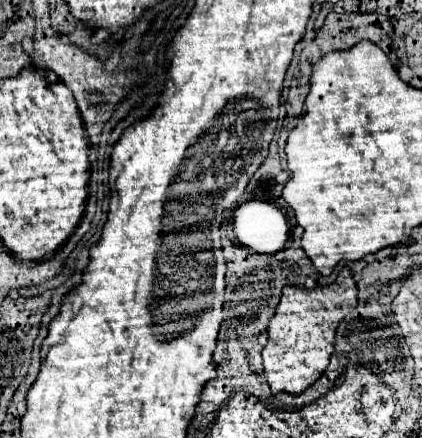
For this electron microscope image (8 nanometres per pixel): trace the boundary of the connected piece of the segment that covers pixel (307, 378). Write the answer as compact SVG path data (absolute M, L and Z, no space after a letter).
M347 268L339 274L339 290L333 286L301 288L285 286L273 318L269 320L269 342L263 348L263 368L273 392L301 394L329 366L337 324L357 304L357 286Z

